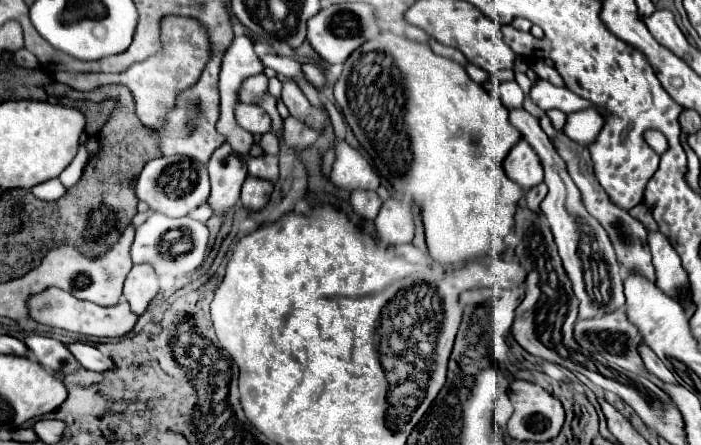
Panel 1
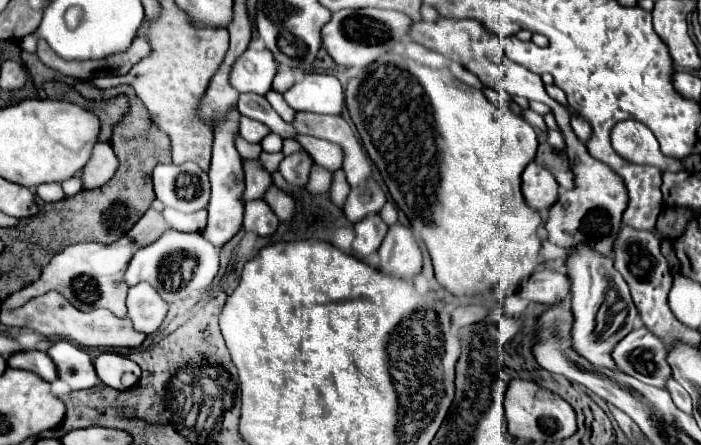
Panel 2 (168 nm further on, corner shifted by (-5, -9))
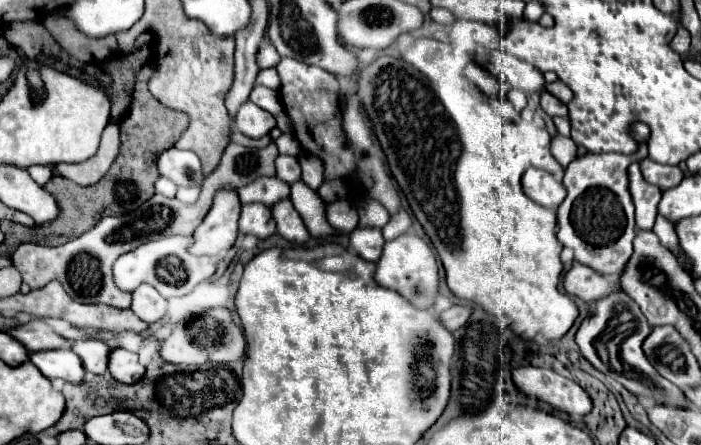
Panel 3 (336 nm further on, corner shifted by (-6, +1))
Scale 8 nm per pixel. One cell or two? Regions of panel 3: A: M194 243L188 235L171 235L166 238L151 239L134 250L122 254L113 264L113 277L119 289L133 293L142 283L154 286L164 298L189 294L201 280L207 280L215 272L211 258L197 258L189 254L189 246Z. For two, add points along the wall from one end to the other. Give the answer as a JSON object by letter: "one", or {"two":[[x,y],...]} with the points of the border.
{"A":"one"}

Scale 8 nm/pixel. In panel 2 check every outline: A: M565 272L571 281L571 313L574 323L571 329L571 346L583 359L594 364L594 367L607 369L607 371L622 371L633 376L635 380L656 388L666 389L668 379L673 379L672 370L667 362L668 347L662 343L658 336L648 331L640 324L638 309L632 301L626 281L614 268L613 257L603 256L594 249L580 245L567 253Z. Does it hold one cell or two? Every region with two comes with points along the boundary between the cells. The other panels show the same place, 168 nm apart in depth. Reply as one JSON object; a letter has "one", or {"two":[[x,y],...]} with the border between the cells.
{"A":{"two":[[640,325],[637,325],[612,349],[613,360],[619,370]]}}

